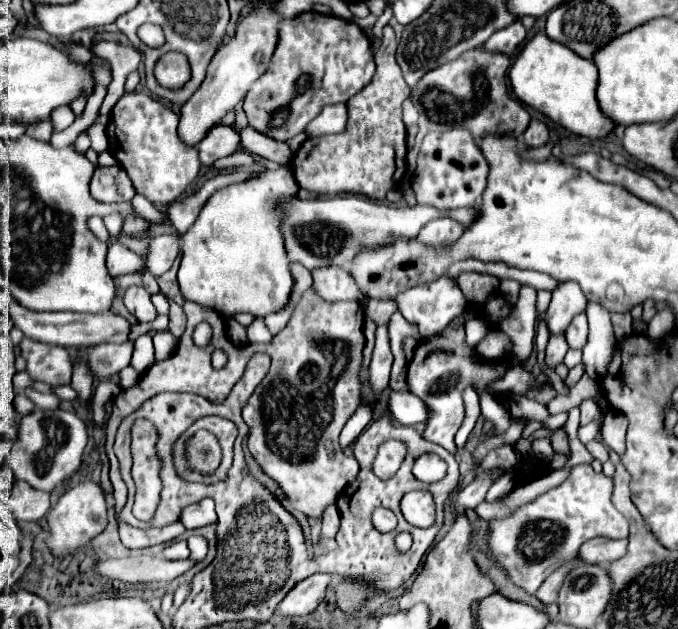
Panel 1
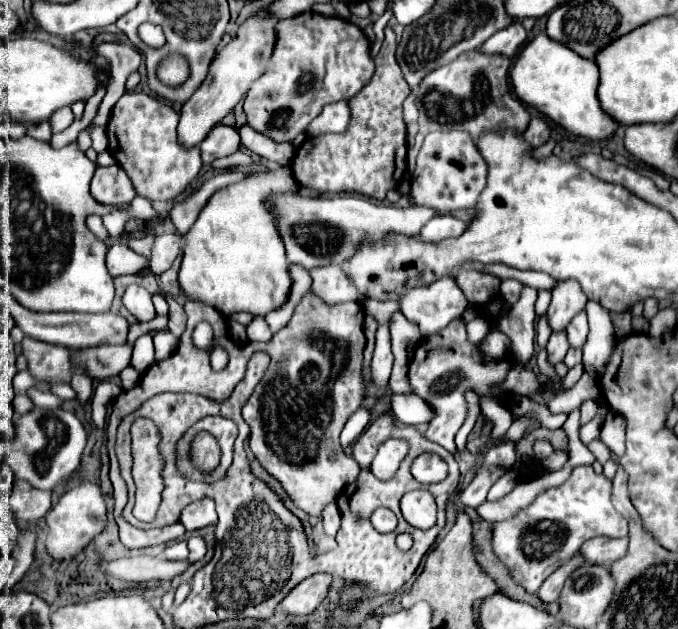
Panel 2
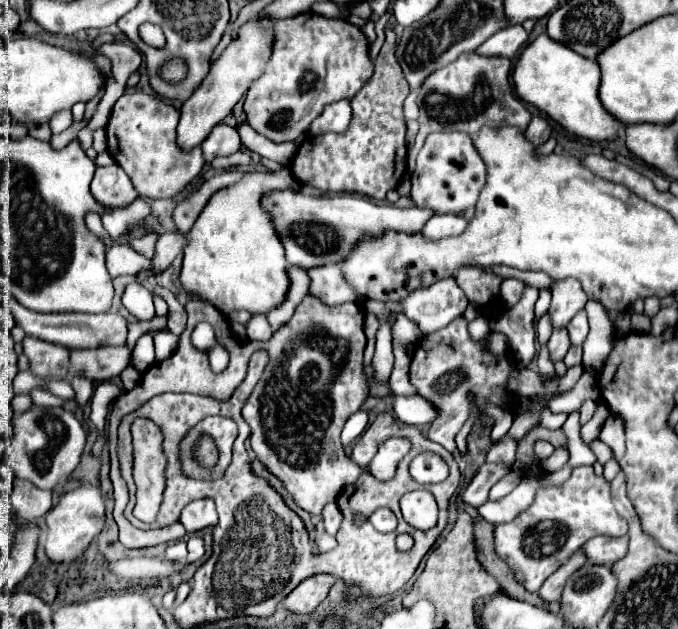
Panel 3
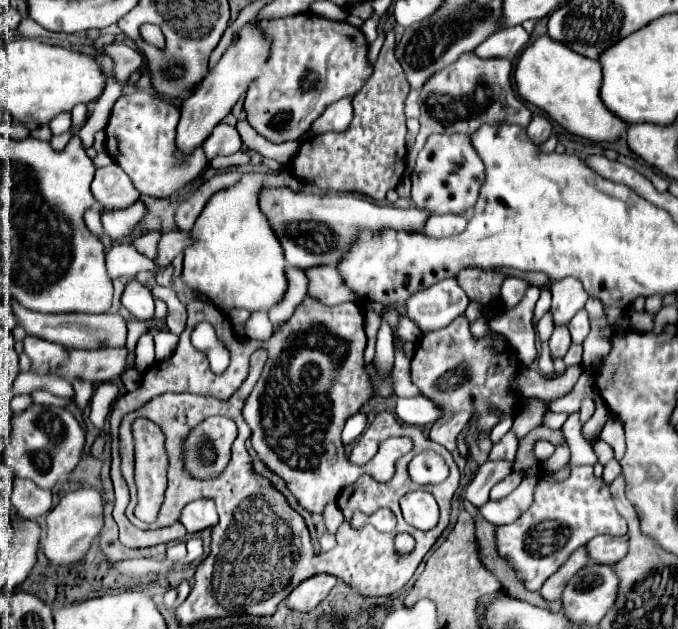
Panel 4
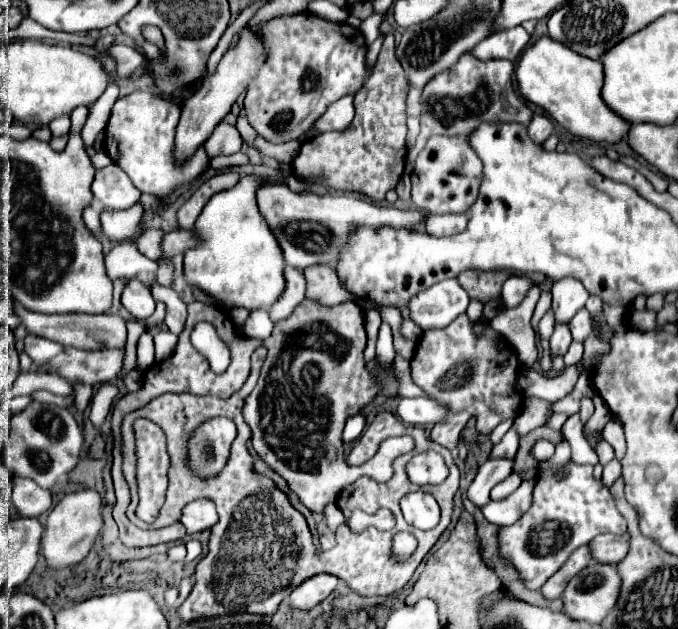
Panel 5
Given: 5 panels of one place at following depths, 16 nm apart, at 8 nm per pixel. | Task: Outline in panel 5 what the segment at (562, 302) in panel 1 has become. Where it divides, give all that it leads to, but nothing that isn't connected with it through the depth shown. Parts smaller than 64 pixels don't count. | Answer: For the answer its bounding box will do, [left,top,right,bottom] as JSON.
[552,278,588,324]

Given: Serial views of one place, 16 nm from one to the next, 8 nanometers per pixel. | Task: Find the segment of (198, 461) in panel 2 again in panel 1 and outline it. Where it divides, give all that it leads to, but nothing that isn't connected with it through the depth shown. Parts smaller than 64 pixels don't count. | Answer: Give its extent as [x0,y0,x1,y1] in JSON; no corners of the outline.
[186,432,222,474]

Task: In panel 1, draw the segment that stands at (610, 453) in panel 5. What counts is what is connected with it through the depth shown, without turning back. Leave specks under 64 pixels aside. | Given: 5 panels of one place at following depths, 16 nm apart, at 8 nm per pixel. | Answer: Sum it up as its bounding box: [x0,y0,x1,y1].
[586,440,609,464]

